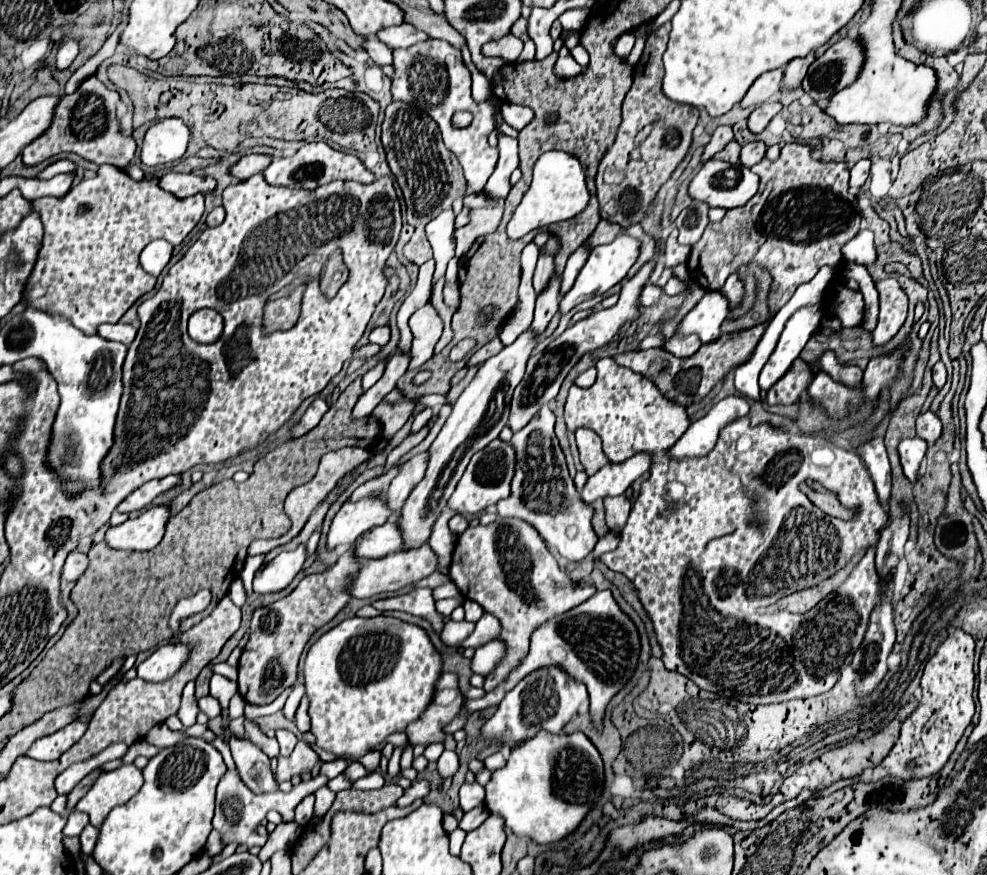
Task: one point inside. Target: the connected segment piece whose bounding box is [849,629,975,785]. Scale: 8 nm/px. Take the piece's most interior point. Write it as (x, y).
(928, 737)

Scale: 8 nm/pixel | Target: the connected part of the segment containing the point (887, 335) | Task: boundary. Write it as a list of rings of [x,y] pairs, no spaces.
[[[887,277],[881,283],[875,283],[881,301],[879,321],[873,331],[873,343],[884,345],[899,331],[907,317],[907,295],[899,287],[897,279]]]

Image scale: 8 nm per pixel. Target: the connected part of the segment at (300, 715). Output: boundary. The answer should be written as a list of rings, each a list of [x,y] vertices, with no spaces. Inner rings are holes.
[[[303,697],[301,703],[299,703],[299,707],[297,707],[297,711],[295,711],[295,725],[299,727],[301,733],[309,731],[309,715],[307,715],[307,707],[309,707],[309,701],[307,701],[307,697]]]

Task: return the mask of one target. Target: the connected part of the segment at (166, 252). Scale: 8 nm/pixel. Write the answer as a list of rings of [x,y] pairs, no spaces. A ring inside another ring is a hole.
[[[157,239],[157,241],[151,241],[143,251],[141,251],[141,267],[149,273],[149,275],[159,275],[165,265],[169,263],[171,259],[171,243],[163,241],[163,239]]]

